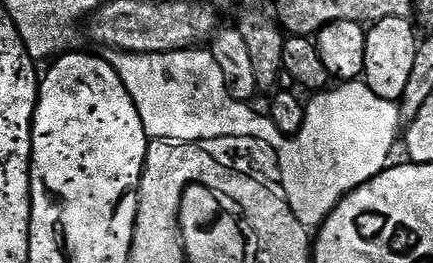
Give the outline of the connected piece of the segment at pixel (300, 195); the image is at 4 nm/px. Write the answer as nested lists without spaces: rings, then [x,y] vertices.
[[[186,50],[183,52],[160,52],[159,54],[143,54],[142,52],[114,51],[108,57],[109,65],[119,74],[123,86],[131,94],[135,106],[139,110],[139,118],[143,118],[145,133],[155,140],[172,140],[190,143],[193,137],[217,136],[211,144],[221,144],[221,134],[237,134],[237,136],[265,136],[265,140],[279,152],[282,168],[285,168],[285,189],[289,192],[286,199],[295,218],[303,222],[310,230],[320,228],[324,220],[335,210],[337,203],[348,192],[354,192],[371,178],[375,178],[390,167],[389,155],[393,147],[398,147],[399,133],[403,128],[401,106],[398,101],[379,98],[375,90],[366,86],[364,79],[338,83],[328,90],[322,90],[312,97],[313,101],[305,104],[305,121],[295,136],[285,136],[276,129],[268,115],[256,112],[248,103],[237,101],[228,93],[227,82],[222,70],[215,62],[209,50]]]

